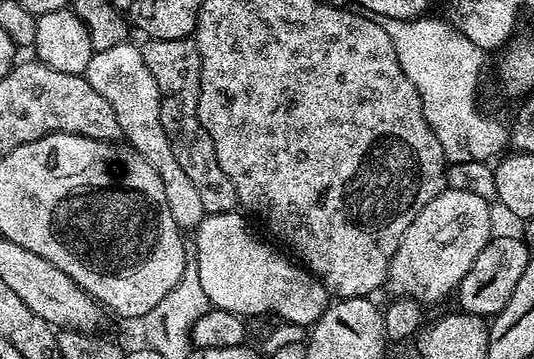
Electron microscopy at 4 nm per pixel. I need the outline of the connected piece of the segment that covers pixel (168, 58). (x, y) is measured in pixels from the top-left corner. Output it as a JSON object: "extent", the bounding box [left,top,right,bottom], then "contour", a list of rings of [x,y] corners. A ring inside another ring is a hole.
{"extent":[142,37,239,213],"contour":[[[191,37],[181,39],[147,39],[142,42],[143,58],[153,71],[153,79],[157,79],[159,88],[159,98],[161,99],[161,127],[165,127],[165,135],[169,139],[169,147],[173,147],[173,156],[177,163],[185,170],[185,175],[189,175],[193,187],[199,192],[201,204],[209,213],[230,213],[239,209],[237,199],[237,187],[233,187],[233,182],[225,171],[221,171],[221,163],[217,163],[217,151],[213,151],[213,139],[209,139],[209,131],[199,118],[199,84],[201,83],[201,55]]]}

